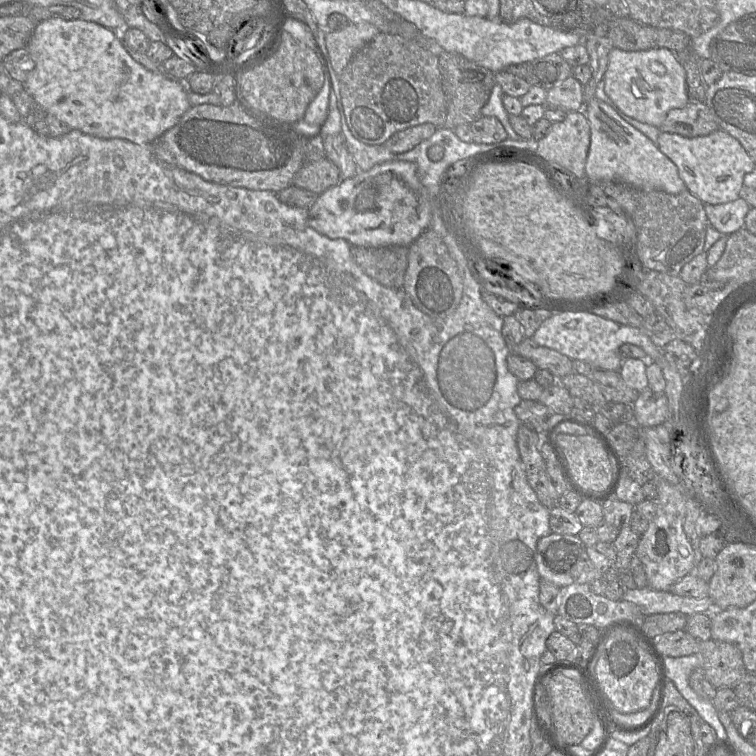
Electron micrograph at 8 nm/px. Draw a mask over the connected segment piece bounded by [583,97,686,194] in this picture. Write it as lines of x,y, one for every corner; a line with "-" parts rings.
594,97
583,110
590,126
590,144
584,175
592,189
603,190
604,183
611,182
669,194
679,194
686,189
676,165
652,140
623,120
611,106

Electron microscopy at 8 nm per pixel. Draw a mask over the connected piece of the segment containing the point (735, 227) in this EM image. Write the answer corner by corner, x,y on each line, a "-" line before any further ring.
741,196
724,204
705,204
704,209
709,222
722,235
728,236
744,227
750,205

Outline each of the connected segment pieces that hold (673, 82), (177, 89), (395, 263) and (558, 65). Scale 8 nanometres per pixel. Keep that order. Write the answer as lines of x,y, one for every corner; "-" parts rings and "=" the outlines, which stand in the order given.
613,48
603,80
605,93
623,113
658,128
671,109
683,108
689,102
685,69
676,53
668,48
642,51
=
83,19
39,22
27,49
35,63
23,83
35,102
71,129
98,138
152,143
191,107
185,81
147,70
126,50
120,35
=
409,246
351,247
354,261
369,277
394,289
404,287
408,252
=
551,53
530,62
525,79
530,86
549,90
572,75
572,68
560,53

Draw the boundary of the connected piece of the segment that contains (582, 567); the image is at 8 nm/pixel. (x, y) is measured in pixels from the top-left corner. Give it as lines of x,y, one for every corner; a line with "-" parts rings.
550,533
540,538
536,546
536,566
540,579
558,588
573,583
589,584
596,579
596,570
586,553
586,546
576,535

